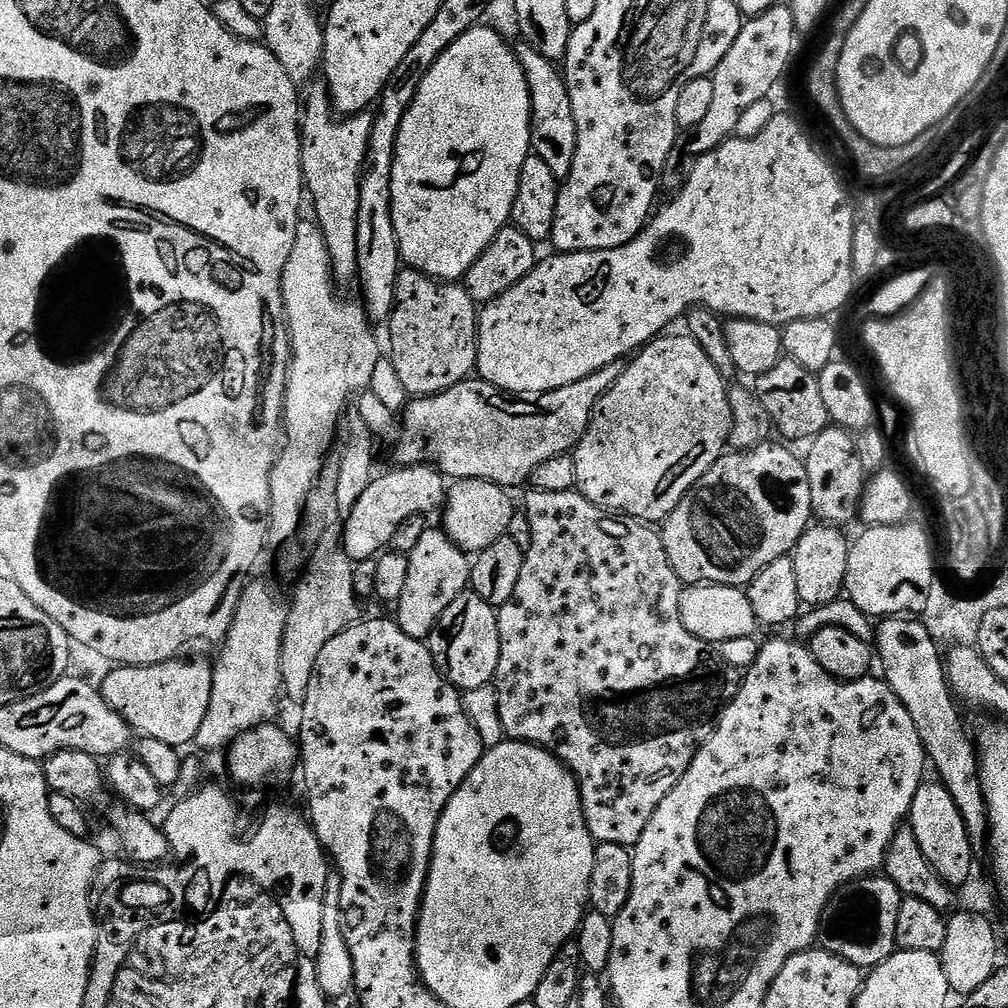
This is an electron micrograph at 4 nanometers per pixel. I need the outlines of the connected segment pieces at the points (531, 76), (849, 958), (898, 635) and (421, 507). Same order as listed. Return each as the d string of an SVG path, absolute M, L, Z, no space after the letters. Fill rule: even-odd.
M527 46L516 48L516 56L524 67L526 82L532 99L532 152L550 170L554 170L556 179L567 181L574 166L574 150L578 146L578 130L574 126L574 106L570 106L570 94L561 69L548 60L538 50Z
M883 874L861 876L859 880L843 885L820 918L819 947L862 970L877 968L897 951L896 931L901 899L898 886Z
M907 615L902 616L890 616L884 619L881 619L879 623L875 625L875 647L878 649L878 664L884 667L884 672L882 672L882 678L886 683L890 686L890 690L894 690L894 694L898 694L898 698L902 702L902 706L906 706L906 710L910 710L910 718L914 718L914 726L918 726L918 738L922 738L922 742L924 743L924 750L926 753L926 760L929 765L932 764L936 767L936 772L938 775L939 783L943 784L944 788L950 794L950 798L954 798L954 802L958 806L958 810L962 814L962 822L966 824L966 830L970 834L970 838L972 839L973 849L980 850L980 847L985 847L986 840L985 837L989 835L988 830L988 803L984 801L984 791L980 788L980 778L978 775L978 748L974 743L973 737L972 740L968 737L968 732L964 729L964 720L960 717L960 712L956 709L957 701L954 699L954 693L952 689L949 687L949 676L946 671L946 660L942 655L942 650L940 654L941 645L938 643L936 639L934 639L930 631L924 625L923 619L920 618L909 618Z
M431 466L406 468L393 467L393 472L385 476L377 475L366 486L365 493L358 500L358 506L346 517L342 526L344 552L349 560L359 562L379 557L391 545L398 526L411 516L431 517L431 512L439 513L448 498L449 485L446 477Z

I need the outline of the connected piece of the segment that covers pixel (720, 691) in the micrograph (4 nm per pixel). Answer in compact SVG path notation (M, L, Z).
M532 490L529 493L522 508L527 512L530 522L530 546L524 554L518 586L514 586L510 602L500 607L496 614L500 639L498 670L494 681L498 714L501 715L501 724L507 739L523 740L525 744L539 744L559 758L575 776L576 784L580 788L586 826L592 839L597 844L617 844L631 850L642 838L642 830L650 826L654 810L662 806L662 798L666 798L666 794L670 794L670 790L678 786L682 774L686 774L698 750L712 737L720 713L728 707L740 690L742 676L730 665L723 664L705 641L699 640L697 636L690 634L690 630L686 630L686 626L682 626L680 613L682 581L678 578L674 566L670 566L663 535L657 529L656 532L652 529L655 527L635 518L621 518L616 514L609 514L603 508L594 506L594 502L587 500L578 490L570 492Z

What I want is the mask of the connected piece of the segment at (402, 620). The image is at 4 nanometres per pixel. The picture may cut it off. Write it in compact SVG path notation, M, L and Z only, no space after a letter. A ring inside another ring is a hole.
M429 526L426 534L422 534L418 546L407 553L410 575L406 578L406 587L402 590L402 598L394 605L396 625L407 636L415 640L427 641L436 623L446 614L446 610L454 601L469 591L472 578L472 566L469 553L464 552L444 533L443 527Z

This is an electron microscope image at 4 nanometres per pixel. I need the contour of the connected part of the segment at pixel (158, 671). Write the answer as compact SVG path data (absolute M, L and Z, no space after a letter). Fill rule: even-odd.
M173 658L165 663L116 666L101 686L101 696L130 728L175 748L191 745L206 718L213 690L213 665Z

